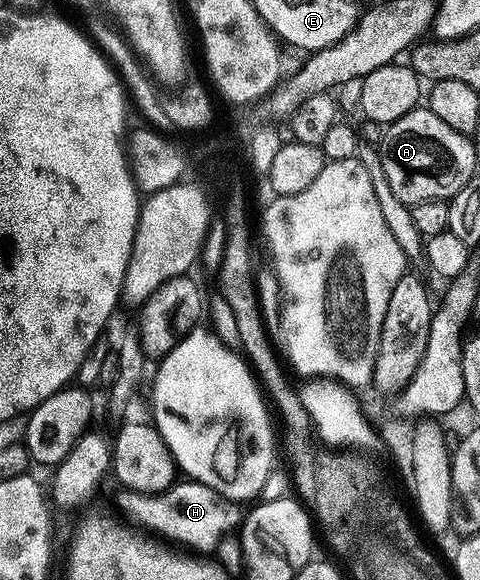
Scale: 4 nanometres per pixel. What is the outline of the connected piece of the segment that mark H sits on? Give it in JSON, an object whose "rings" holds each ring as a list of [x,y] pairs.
{"rings":[[[175,482],[167,491],[162,491],[158,495],[141,495],[139,491],[123,490],[118,503],[122,506],[124,514],[135,519],[133,522],[139,528],[163,540],[171,539],[166,540],[171,544],[183,543],[186,546],[183,548],[194,553],[213,552],[219,543],[233,532],[230,530],[233,527],[235,530],[241,524],[244,518],[243,508],[238,508],[241,506],[237,502],[222,498],[202,483],[182,482],[186,483]]]}

